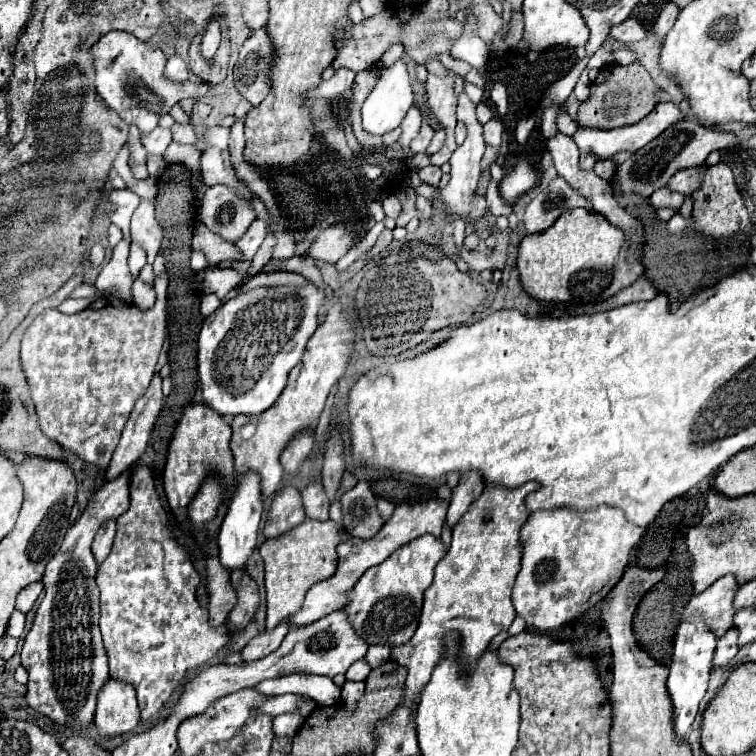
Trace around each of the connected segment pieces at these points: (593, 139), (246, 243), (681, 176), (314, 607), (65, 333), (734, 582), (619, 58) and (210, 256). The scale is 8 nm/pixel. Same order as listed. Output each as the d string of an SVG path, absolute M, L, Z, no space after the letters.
M658 103L650 115L646 115L642 121L634 123L634 125L624 125L624 127L618 127L618 129L586 129L586 127L580 127L576 133L574 133L574 143L578 145L578 149L582 153L596 153L598 159L612 159L614 153L618 151L638 151L640 147L644 147L646 143L654 141L660 133L664 133L668 127L684 121L686 115L678 109L678 105L674 103Z
M256 219L252 223L252 227L248 227L248 231L234 243L240 253L240 261L250 261L254 257L254 253L258 251L258 247L262 245L264 237L266 237L266 221Z
M702 165L702 167L688 167L688 169L678 171L678 173L668 181L668 187L670 187L672 191L682 193L682 195L694 193L694 191L698 189L698 185L702 185L702 177L704 177L704 173L706 173L704 167L706 167L706 165Z
M432 499L432 501L426 501L426 503L400 503L396 505L394 513L392 513L392 519L386 521L386 525L380 529L380 533L372 539L358 539L358 537L350 537L348 541L340 543L338 545L338 569L336 573L322 581L322 583L316 583L308 593L306 593L306 599L304 599L304 605L300 607L300 611L296 611L294 615L288 617L288 623L292 627L304 627L304 625L310 625L318 619L322 619L324 615L332 613L332 611L338 611L342 607L346 607L350 603L348 599L348 593L354 589L354 585L358 583L358 579L362 577L362 573L374 565L380 565L382 561L386 561L396 549L400 549L402 545L406 545L408 541L424 535L424 533L430 533L434 537L440 537L440 531L442 531L442 523L446 519L446 511L448 511L448 503L446 499Z
M160 285L158 301L150 311L136 309L133 304L108 295L88 306L76 315L64 315L58 309L46 309L40 313L24 333L20 363L30 387L30 395L36 407L38 425L64 449L76 453L80 459L98 467L92 495L106 483L106 469L112 453L120 441L128 415L150 385L152 373L158 363L162 343L166 339L166 291Z
M724 575L722 579L718 579L716 583L712 583L706 591L702 591L702 593L698 593L698 595L694 595L694 597L690 599L690 603L688 603L688 607L686 607L686 613L682 615L682 621L684 621L684 617L690 617L690 613L700 611L702 617L704 617L704 621L706 621L708 625L712 625L716 637L722 637L730 627L734 627L734 613L736 613L734 595L736 595L738 587L740 587L740 585L738 585L738 579L736 579L734 575Z
M618 45L618 49L614 49L612 55L614 55L614 63L624 65L624 67L638 61L638 55L634 51L630 51L626 45Z
M202 223L194 231L192 249L194 251L202 251L206 255L206 259L208 259L210 265L216 265L216 263L220 263L224 259L238 259L234 245L222 241L214 231L210 231Z

